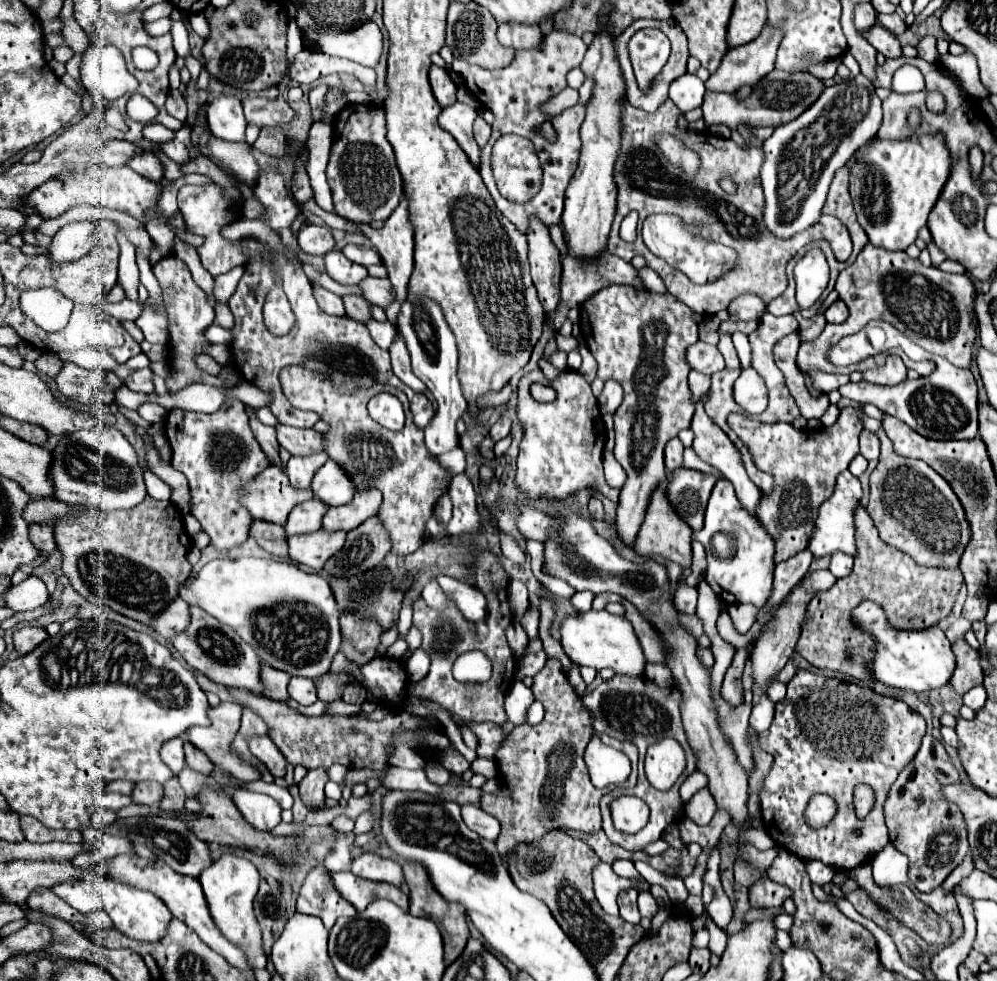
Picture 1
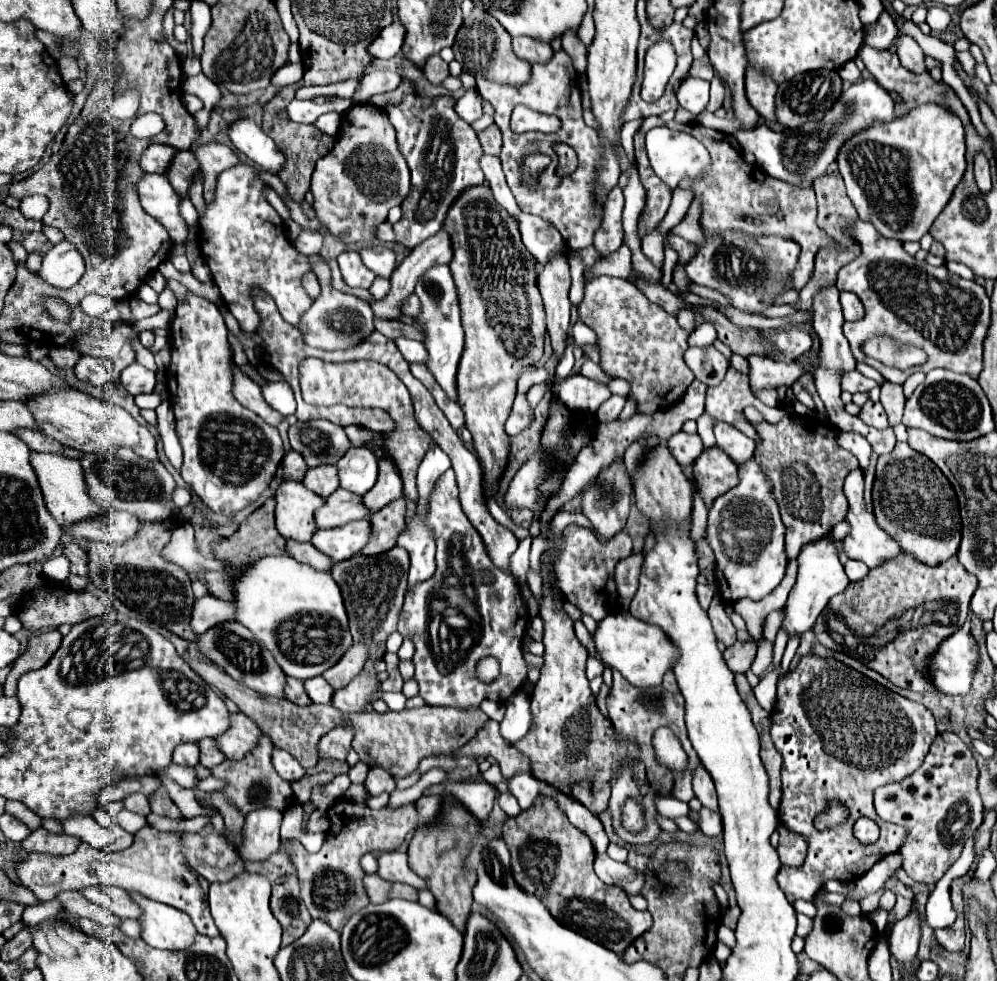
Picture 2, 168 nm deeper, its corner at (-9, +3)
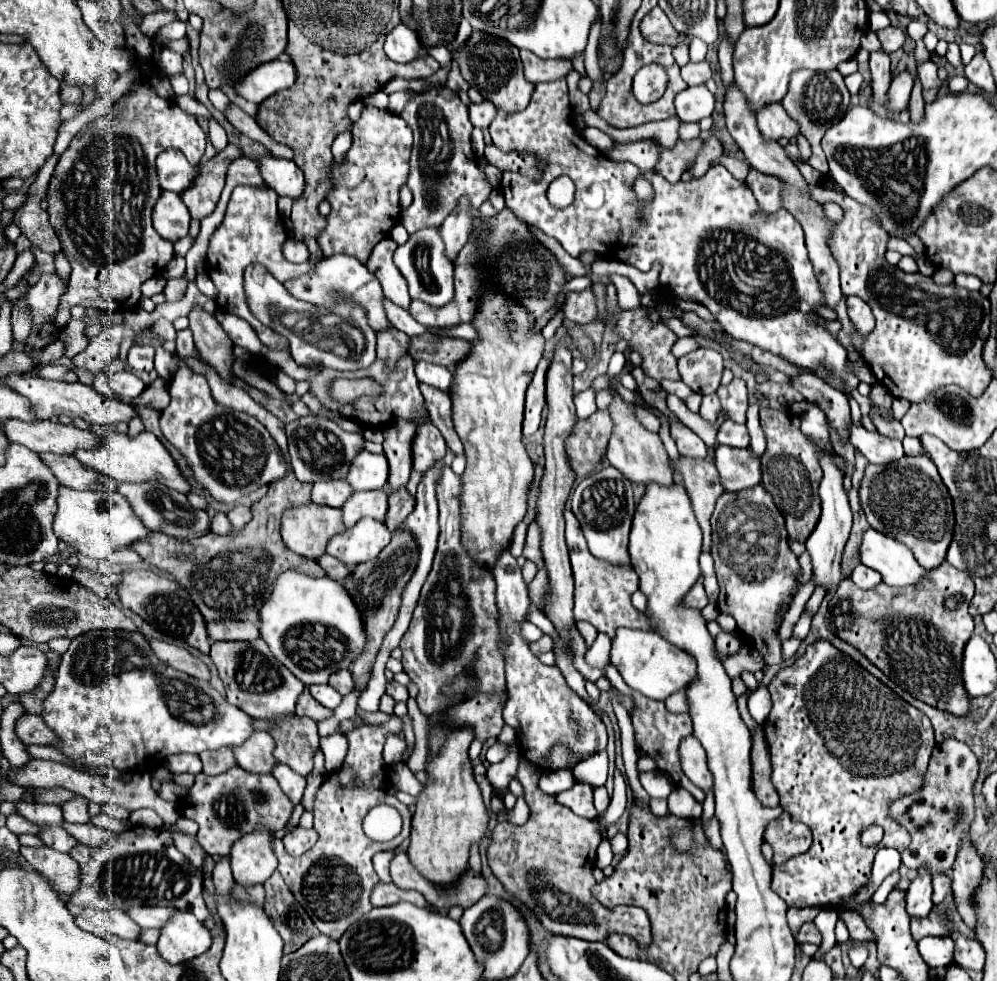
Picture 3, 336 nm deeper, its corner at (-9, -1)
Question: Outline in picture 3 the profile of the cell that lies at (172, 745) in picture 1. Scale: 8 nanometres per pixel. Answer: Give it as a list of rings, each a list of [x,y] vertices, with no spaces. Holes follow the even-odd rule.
[[[176,754],[166,760],[166,768],[170,768],[170,772],[174,772],[174,774],[182,774],[182,772],[200,774],[202,762],[200,762],[198,754]]]

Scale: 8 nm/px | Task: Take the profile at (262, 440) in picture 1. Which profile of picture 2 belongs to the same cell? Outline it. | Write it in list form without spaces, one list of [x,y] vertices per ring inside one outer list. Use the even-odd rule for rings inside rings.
[[[234,362],[230,366],[234,366],[234,398],[248,410],[254,410],[270,426],[278,426],[282,414],[270,408],[270,404],[262,396],[262,388],[252,378],[248,378]]]

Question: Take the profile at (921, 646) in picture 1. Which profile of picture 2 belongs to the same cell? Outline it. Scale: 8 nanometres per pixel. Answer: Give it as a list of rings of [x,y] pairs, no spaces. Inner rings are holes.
[[[958,630],[948,636],[930,660],[930,676],[944,694],[966,694],[976,676],[980,652],[974,636]]]

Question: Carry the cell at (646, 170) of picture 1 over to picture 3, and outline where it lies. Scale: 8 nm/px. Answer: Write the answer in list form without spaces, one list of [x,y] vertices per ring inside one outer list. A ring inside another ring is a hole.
[[[696,138],[694,142],[678,142],[676,148],[668,150],[660,146],[660,160],[654,166],[654,174],[666,174],[666,172],[686,172],[688,168],[694,166],[698,152],[702,150],[704,140]],[[690,144],[690,146],[688,146]]]

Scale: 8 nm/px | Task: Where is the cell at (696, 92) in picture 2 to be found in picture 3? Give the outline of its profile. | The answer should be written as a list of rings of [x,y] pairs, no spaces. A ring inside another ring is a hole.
[[[702,84],[702,86],[682,90],[682,94],[676,96],[674,104],[676,104],[676,114],[682,118],[682,122],[700,122],[702,118],[712,114],[714,96]]]

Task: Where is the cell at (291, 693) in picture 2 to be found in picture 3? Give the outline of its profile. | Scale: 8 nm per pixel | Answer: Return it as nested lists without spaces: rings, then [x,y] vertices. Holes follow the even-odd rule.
[[[304,688],[304,692],[302,692],[300,698],[298,698],[296,714],[298,714],[298,716],[310,716],[310,718],[316,718],[316,722],[320,722],[320,720],[332,716],[330,710],[326,710],[322,704],[318,704],[318,702],[310,696],[308,688]]]

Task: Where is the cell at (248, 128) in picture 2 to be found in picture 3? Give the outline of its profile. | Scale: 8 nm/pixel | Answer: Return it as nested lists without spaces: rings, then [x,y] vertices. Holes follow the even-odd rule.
[[[264,154],[256,160],[264,182],[276,190],[280,196],[298,198],[304,190],[304,174],[294,164],[294,160],[276,158],[272,154]]]

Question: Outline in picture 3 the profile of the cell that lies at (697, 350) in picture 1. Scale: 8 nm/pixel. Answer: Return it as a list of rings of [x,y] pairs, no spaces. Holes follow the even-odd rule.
[[[698,348],[678,358],[678,370],[682,382],[698,394],[714,394],[722,378],[722,356],[714,348]]]

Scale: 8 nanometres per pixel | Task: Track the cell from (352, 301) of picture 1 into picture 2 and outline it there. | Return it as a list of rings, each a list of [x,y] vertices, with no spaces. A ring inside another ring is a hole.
[[[378,318],[374,320],[374,324],[376,324],[376,330],[382,332],[390,340],[406,336],[406,338],[414,338],[414,340],[422,342],[422,332],[416,326],[410,326],[410,324],[404,324],[404,322],[396,322],[396,320],[378,320]]]

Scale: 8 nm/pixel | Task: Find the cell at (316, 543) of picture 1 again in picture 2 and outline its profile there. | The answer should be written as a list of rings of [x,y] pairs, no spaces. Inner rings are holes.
[[[354,520],[346,526],[318,530],[312,538],[312,544],[326,556],[334,558],[334,562],[342,562],[358,554],[366,546],[366,542],[370,542],[370,534],[370,520]]]

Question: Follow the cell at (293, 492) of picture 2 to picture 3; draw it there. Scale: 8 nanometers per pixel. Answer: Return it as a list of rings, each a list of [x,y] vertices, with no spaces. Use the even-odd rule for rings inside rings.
[[[310,502],[288,508],[282,514],[284,544],[306,558],[318,558],[318,554],[324,554],[326,542],[342,530],[342,512],[338,508]]]

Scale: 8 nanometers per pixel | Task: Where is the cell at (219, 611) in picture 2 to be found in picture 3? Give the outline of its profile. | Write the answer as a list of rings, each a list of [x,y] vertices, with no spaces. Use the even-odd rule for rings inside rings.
[[[218,620],[218,622],[206,622],[208,636],[216,640],[244,640],[252,642],[256,640],[258,628],[252,622],[242,622],[242,620]]]

